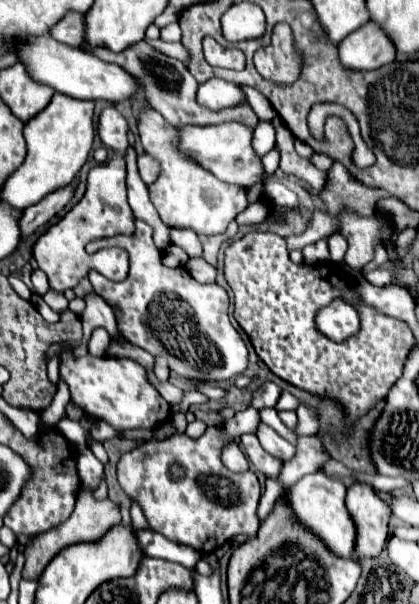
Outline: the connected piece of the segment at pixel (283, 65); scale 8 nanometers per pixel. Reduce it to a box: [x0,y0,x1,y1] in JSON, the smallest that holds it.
[255,24,301,85]

